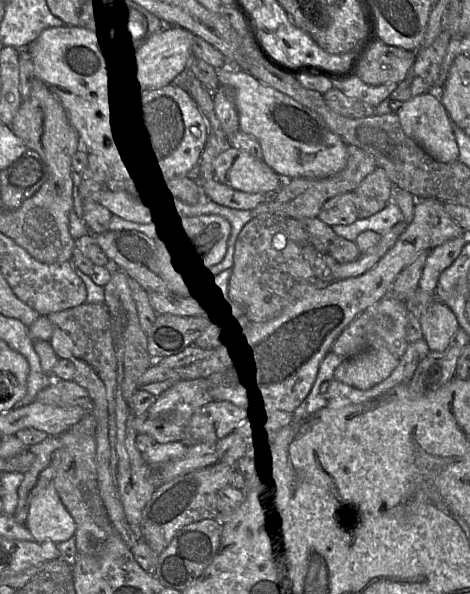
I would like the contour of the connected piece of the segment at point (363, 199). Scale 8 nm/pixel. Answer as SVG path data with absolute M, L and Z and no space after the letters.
M376 168L367 175L354 191L359 219L383 210L393 199L393 187L394 184L382 168Z

